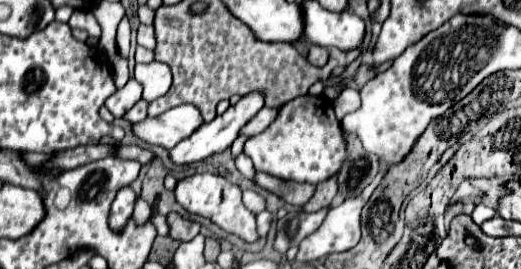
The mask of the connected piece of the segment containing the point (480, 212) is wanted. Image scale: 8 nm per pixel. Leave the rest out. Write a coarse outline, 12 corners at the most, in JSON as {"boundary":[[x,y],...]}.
{"boundary":[[478,203],[472,219],[480,225],[490,217],[496,217],[494,207],[486,207]]}

